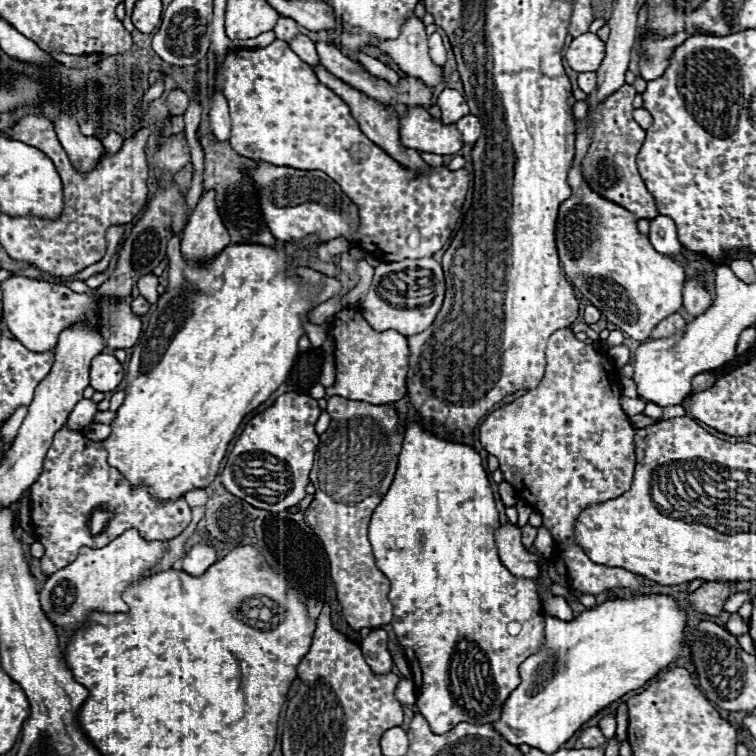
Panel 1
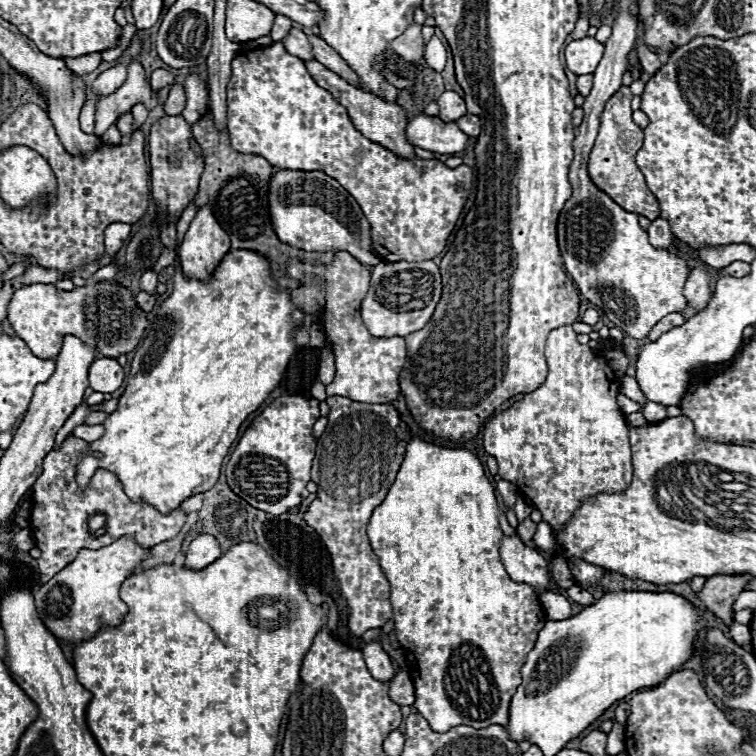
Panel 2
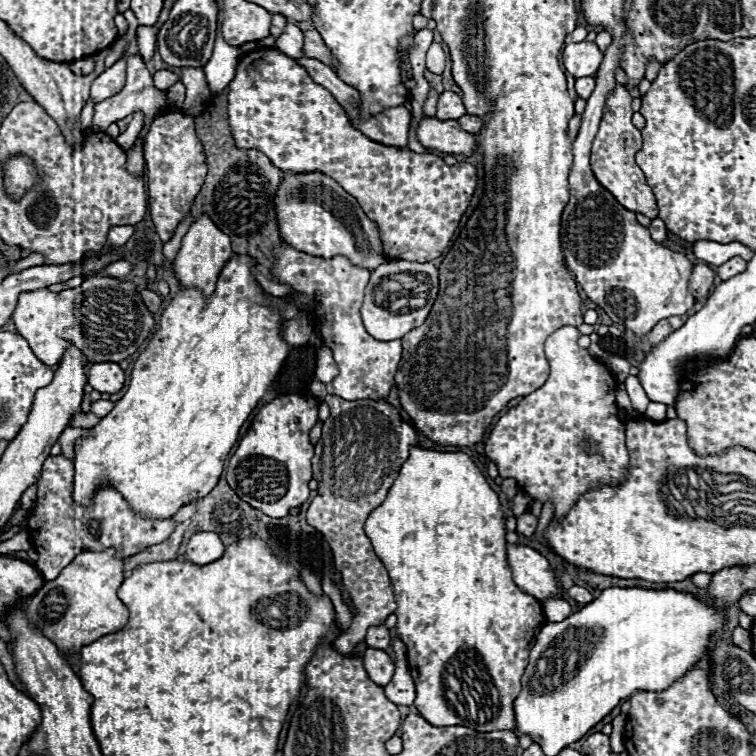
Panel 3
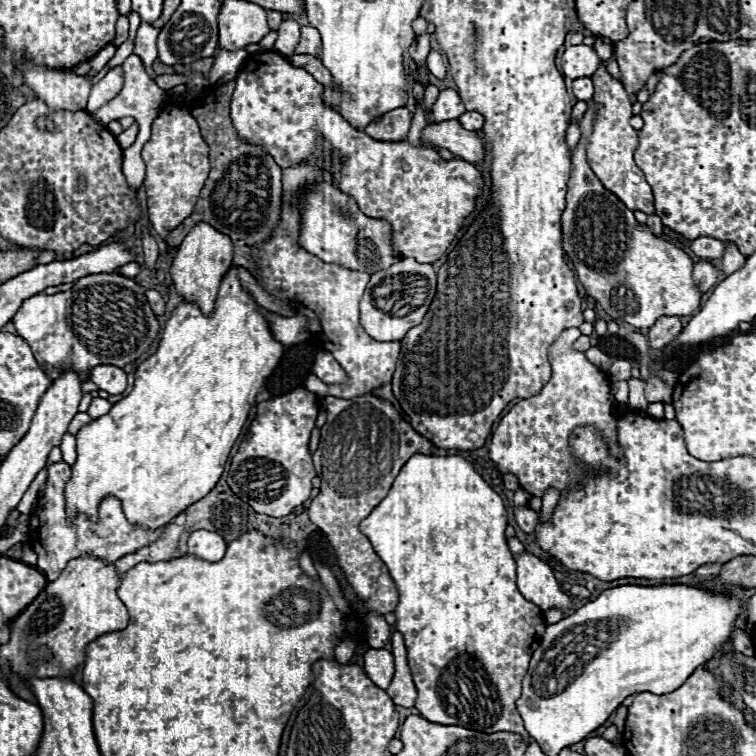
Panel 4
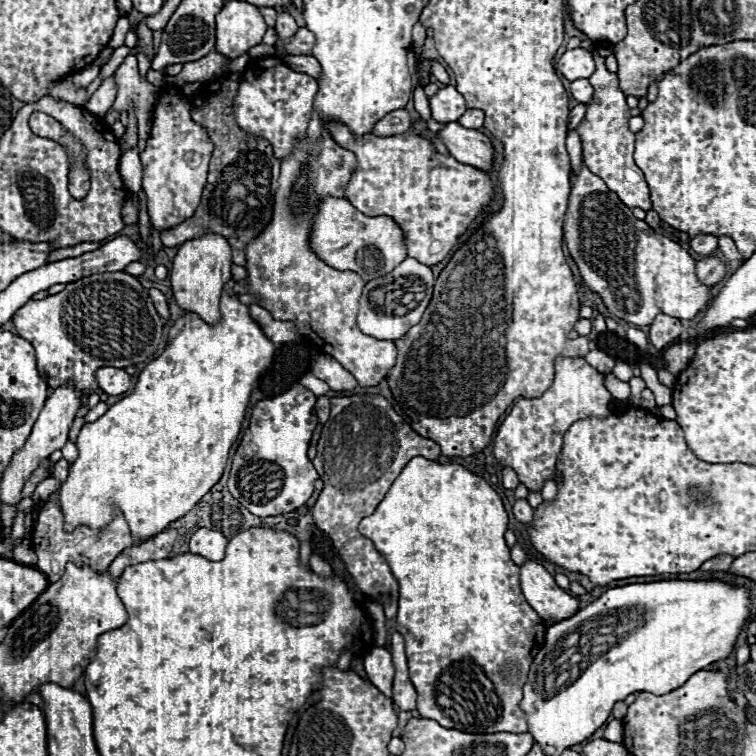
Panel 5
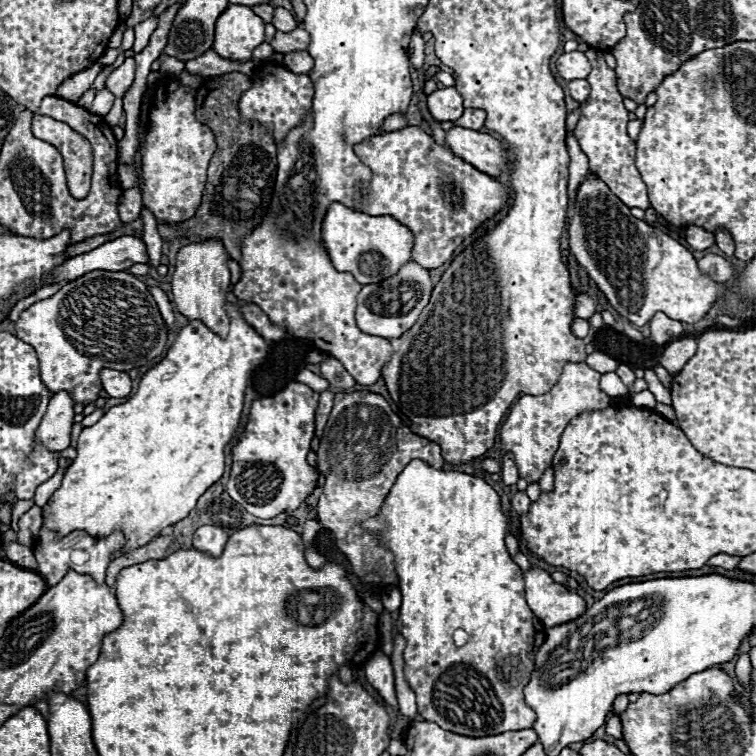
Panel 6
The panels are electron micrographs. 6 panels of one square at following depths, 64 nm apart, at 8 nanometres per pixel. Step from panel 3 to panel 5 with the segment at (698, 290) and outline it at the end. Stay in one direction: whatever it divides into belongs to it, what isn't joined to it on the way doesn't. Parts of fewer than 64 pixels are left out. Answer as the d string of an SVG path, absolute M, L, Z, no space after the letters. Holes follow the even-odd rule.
M716 256L696 262L696 276L700 282L704 282L704 286L714 286L726 276L726 272L728 272L726 264Z

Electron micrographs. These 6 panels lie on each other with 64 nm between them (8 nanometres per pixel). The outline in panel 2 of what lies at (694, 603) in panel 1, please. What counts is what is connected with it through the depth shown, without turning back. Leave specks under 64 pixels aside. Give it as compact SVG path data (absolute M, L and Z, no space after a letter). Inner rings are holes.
M712 576L704 582L704 588L698 592L702 608L722 618L726 624L732 622L732 602L744 590L752 576Z

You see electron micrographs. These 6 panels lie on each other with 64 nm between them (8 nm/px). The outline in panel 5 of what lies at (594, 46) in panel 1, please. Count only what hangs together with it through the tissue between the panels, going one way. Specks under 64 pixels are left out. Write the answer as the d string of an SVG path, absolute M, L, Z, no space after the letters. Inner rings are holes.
M572 48L562 54L558 60L558 70L564 74L568 80L578 80L578 78L588 78L596 70L592 52L586 48Z

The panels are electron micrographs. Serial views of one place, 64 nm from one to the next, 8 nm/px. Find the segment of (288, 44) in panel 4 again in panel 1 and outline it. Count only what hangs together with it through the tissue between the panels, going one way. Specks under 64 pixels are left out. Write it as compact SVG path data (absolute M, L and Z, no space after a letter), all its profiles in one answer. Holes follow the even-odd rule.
M296 36L292 42L290 42L290 48L310 66L320 66L320 58L318 58L318 52L316 52L316 44L308 38L308 36Z

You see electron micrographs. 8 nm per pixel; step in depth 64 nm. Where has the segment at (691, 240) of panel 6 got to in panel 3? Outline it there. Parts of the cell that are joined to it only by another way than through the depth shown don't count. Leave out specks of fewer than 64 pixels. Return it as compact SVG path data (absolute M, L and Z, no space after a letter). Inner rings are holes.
M698 240L694 244L694 254L696 258L704 260L710 266L720 266L728 262L732 256L742 256L746 262L754 256L754 250L740 242L730 242L730 244L720 244L720 242L708 242L708 240Z

